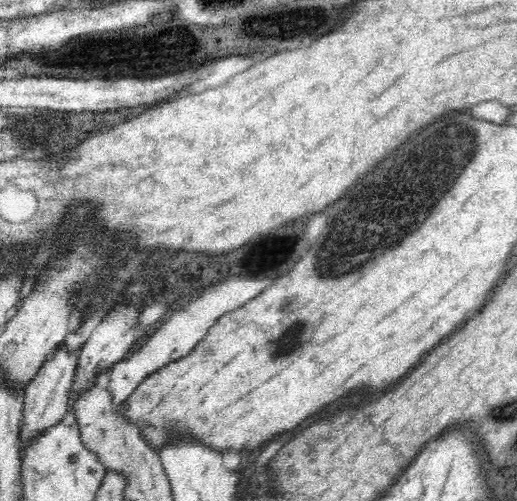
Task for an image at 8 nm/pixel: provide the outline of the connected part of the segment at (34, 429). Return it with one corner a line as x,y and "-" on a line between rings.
65,343
59,346
59,348
45,360
45,364
43,364
41,370
37,372
37,376
27,384
24,392
23,418
21,419
21,428
19,431
21,459
22,453
25,452
29,440
33,440
33,436
37,436
37,434
41,434
41,432
53,428
53,424
56,424
59,420
68,418
68,396
70,395
73,377
75,376
78,365
80,350
81,349
69,353
66,351

